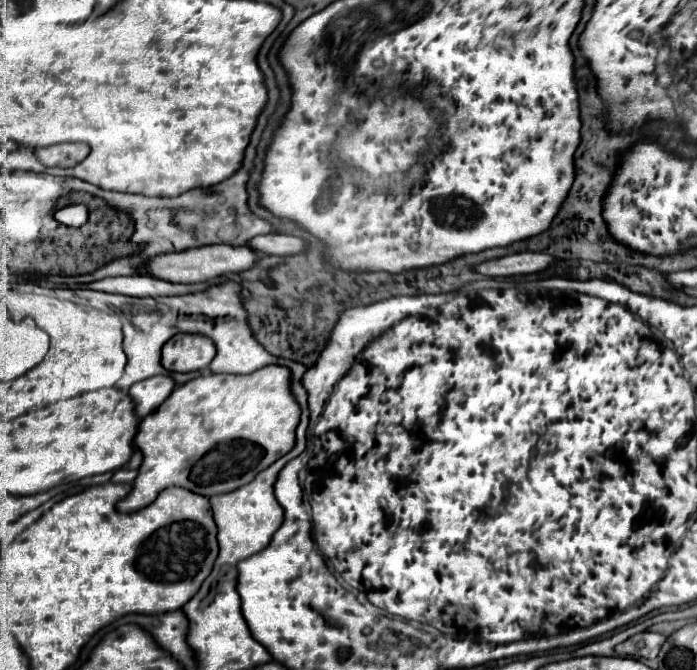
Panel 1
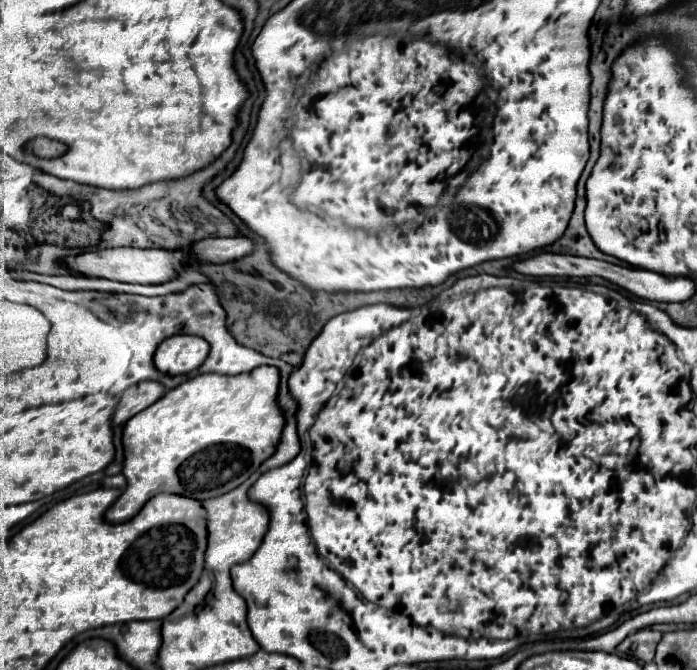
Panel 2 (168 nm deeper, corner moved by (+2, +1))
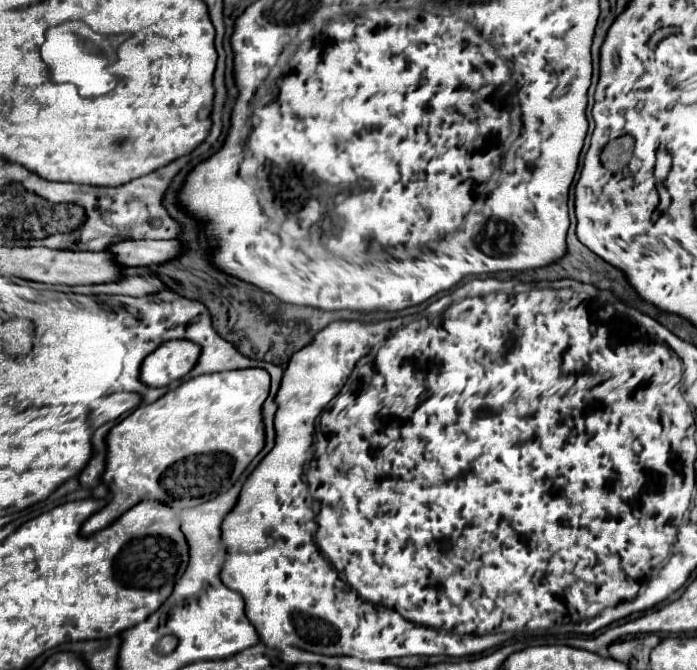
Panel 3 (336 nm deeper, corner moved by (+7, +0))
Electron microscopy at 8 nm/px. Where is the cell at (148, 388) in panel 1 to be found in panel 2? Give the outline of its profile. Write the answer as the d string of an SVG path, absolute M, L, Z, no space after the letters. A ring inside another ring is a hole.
M152 380L140 382L140 384L128 388L120 398L118 408L114 410L112 424L126 424L134 414L146 410L162 396L164 396L164 386L160 382L152 382Z

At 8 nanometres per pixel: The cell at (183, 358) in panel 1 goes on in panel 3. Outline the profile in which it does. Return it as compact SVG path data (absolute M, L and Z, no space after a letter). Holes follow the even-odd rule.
M165 341L149 357L145 357L141 367L141 381L151 387L171 385L183 379L197 363L201 347L193 341Z

